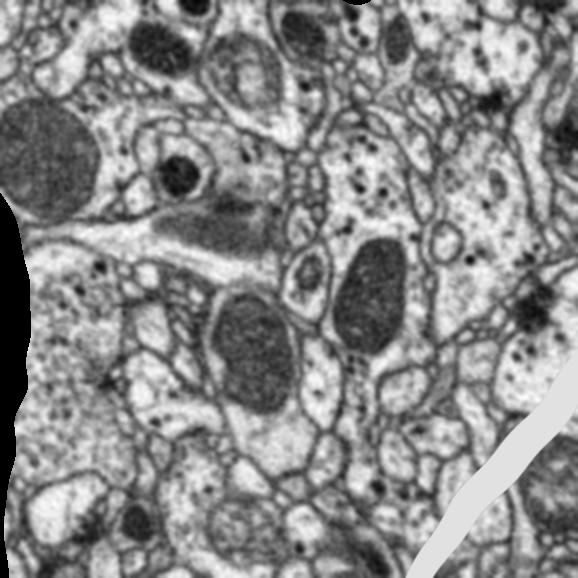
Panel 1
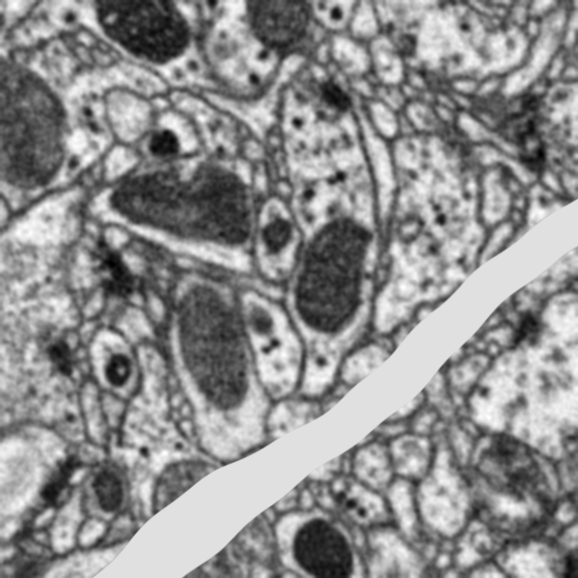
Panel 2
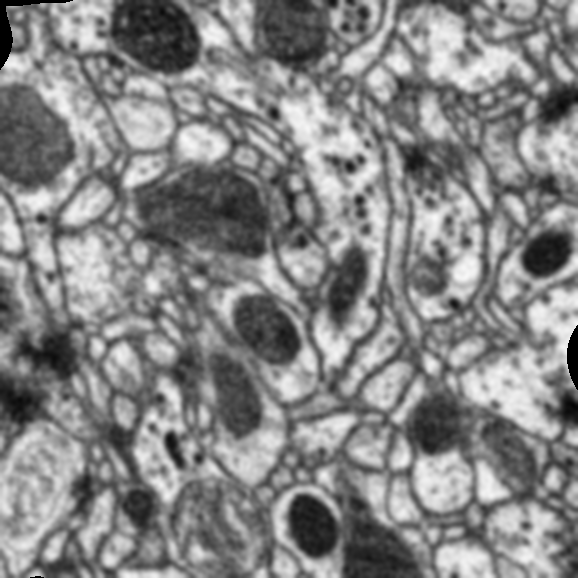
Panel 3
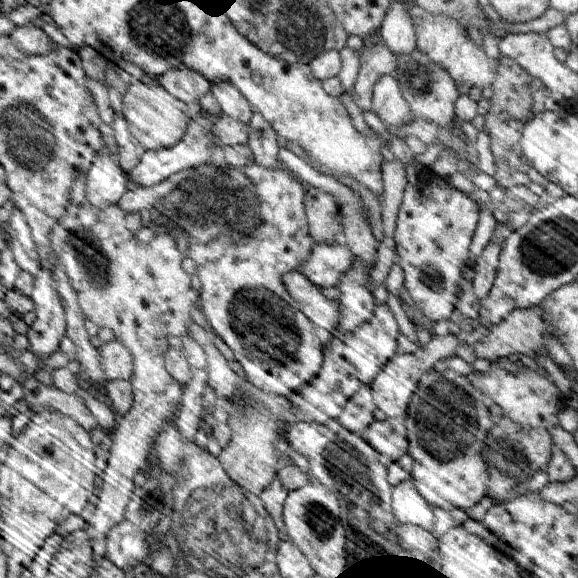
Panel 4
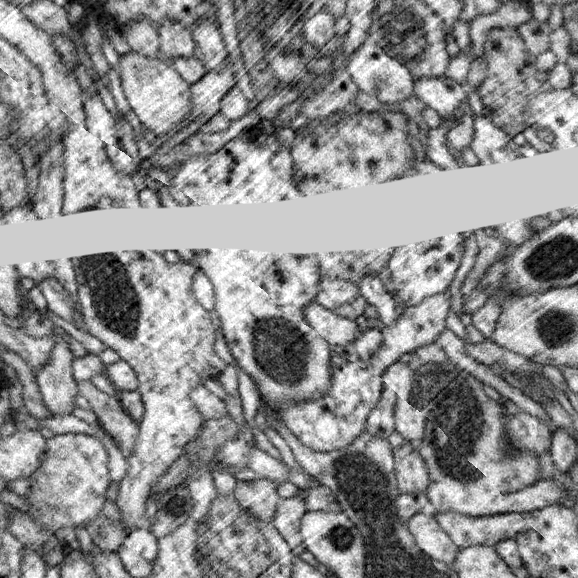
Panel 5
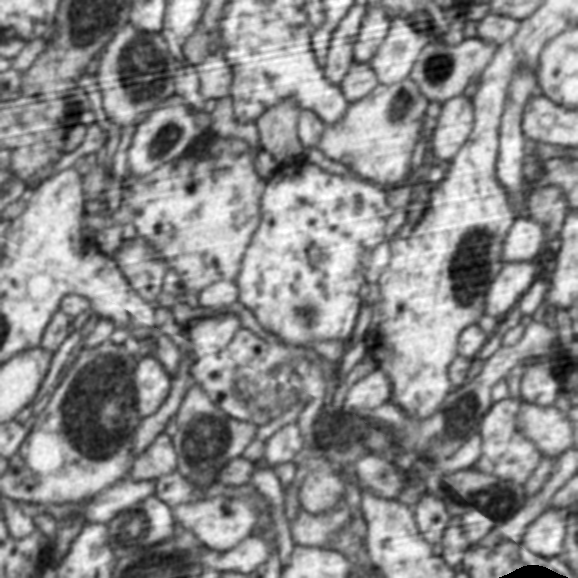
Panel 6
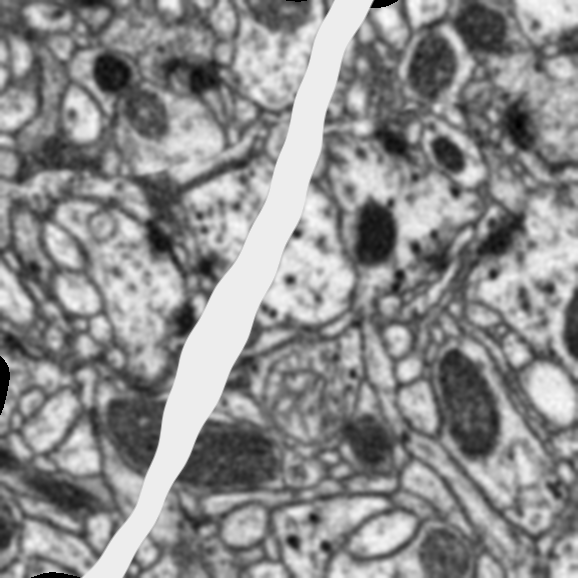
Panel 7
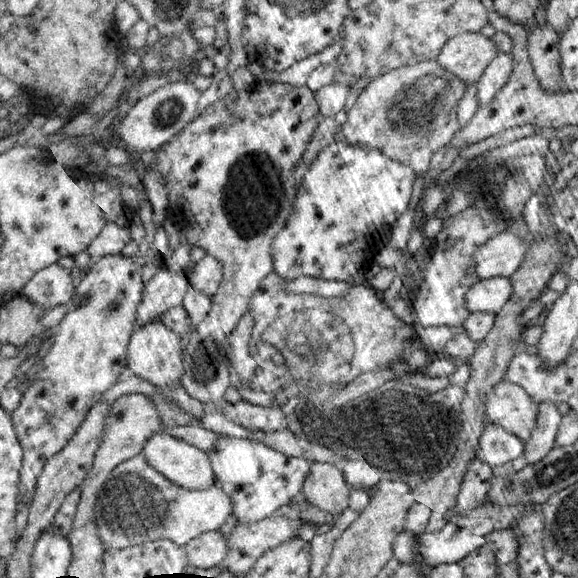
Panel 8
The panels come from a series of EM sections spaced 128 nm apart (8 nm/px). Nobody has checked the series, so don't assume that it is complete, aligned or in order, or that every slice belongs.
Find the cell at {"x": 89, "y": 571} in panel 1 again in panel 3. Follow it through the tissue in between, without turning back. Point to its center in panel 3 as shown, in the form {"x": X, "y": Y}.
{"x": 100, "y": 523}

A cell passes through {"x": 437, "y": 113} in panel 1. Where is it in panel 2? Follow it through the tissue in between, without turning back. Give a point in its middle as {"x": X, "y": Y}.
{"x": 388, "y": 64}

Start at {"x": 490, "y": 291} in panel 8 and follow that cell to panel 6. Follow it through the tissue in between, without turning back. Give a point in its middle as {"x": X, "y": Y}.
{"x": 513, "y": 280}

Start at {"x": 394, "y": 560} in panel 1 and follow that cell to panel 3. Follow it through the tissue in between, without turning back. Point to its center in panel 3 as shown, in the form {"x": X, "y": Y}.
{"x": 307, "y": 520}

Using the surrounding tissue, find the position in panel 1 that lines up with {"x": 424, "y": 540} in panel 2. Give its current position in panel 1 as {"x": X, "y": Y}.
{"x": 477, "y": 543}

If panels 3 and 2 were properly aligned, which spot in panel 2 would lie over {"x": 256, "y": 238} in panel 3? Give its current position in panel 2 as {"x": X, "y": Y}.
{"x": 245, "y": 223}

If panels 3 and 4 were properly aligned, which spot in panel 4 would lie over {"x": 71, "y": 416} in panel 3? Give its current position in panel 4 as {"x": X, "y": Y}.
{"x": 71, "y": 416}

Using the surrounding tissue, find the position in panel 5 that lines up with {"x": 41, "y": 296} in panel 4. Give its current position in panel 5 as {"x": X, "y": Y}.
{"x": 53, "y": 318}

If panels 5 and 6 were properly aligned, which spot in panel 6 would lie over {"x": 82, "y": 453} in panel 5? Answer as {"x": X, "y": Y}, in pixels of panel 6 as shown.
{"x": 514, "y": 429}

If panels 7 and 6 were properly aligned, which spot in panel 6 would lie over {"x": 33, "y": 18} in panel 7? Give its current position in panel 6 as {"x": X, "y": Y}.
{"x": 501, "y": 13}

